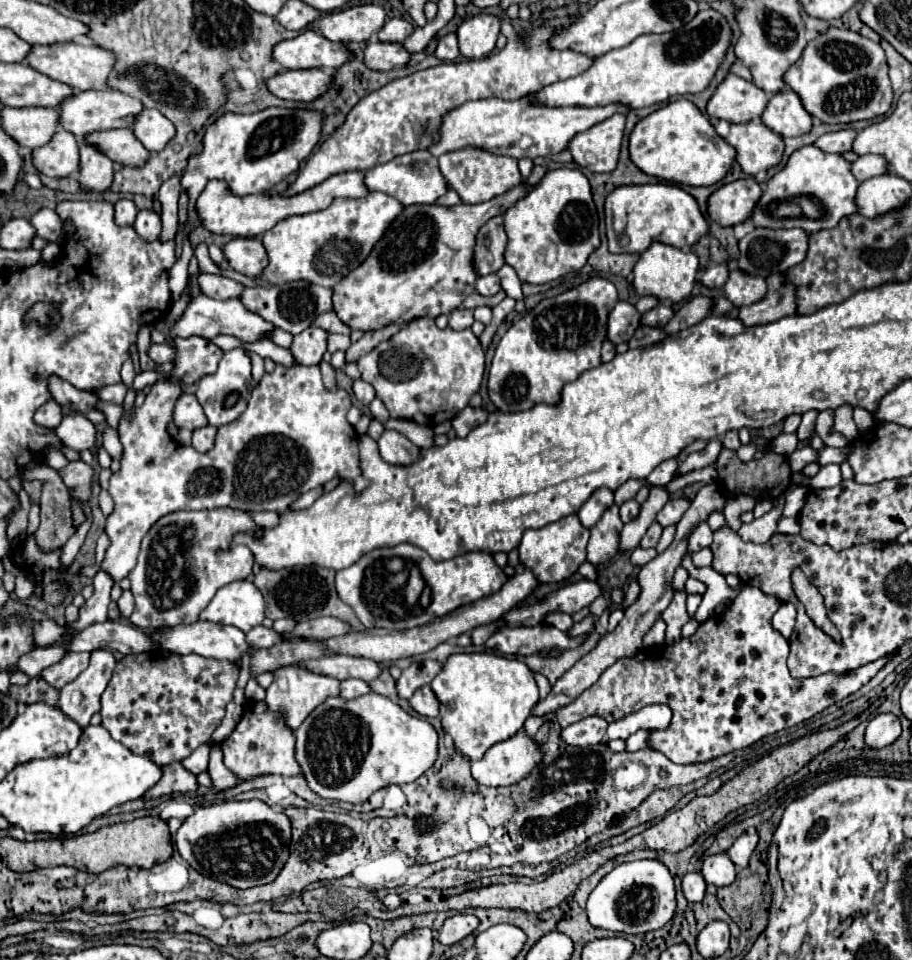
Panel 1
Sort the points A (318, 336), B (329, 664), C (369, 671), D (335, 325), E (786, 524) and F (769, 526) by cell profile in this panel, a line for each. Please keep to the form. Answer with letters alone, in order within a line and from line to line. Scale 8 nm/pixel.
A
B C
D
E
F

